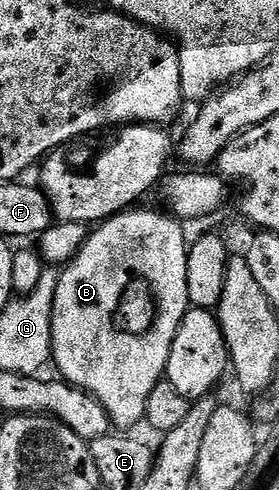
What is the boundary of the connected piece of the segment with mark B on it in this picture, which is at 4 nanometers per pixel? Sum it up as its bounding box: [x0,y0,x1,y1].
[50,208,191,428]

